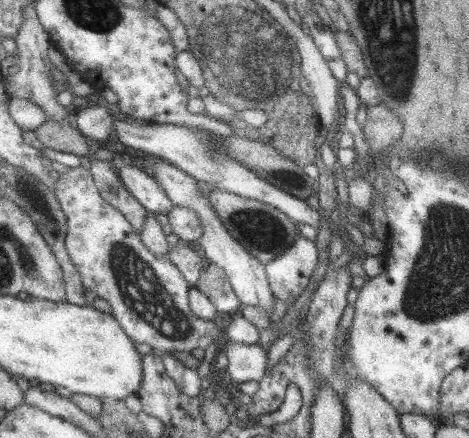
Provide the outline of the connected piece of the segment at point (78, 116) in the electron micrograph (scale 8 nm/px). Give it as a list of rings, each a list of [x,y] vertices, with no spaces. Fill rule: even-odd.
[[[99,104],[75,111],[72,122],[82,135],[104,144],[108,135],[114,131],[112,112]]]

